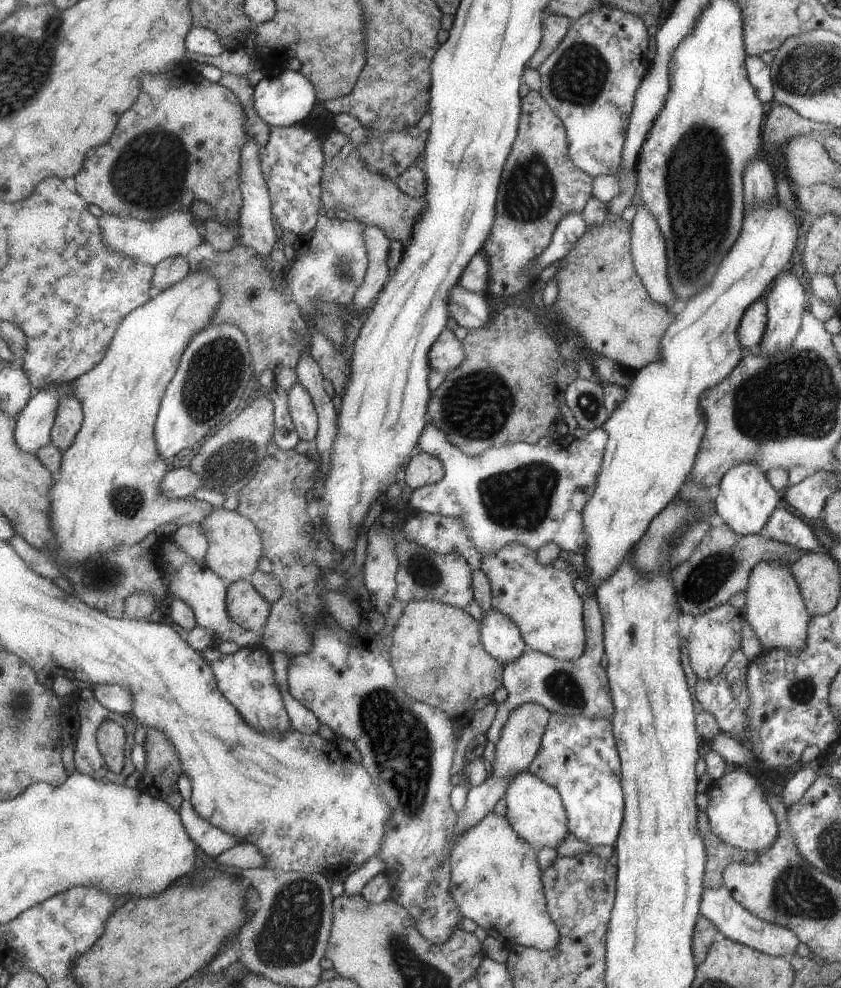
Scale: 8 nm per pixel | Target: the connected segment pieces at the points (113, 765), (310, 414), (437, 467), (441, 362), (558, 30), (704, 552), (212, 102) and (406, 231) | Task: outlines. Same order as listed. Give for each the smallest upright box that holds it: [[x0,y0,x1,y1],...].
[[97,720,126,774],[286,381,318,442],[403,453,445,490],[427,330,465,374],[526,13,569,69],[670,523,791,618],[74,63,252,225],[321,127,426,244]]

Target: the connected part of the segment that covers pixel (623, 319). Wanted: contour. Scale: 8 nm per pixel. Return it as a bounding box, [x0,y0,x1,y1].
[552,214,675,372]

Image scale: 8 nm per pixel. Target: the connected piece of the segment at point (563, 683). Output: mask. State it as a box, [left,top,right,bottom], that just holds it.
[485,596,614,742]

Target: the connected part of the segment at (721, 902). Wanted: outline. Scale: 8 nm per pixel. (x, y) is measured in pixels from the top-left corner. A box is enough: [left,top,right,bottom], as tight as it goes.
[698,886,798,958]

